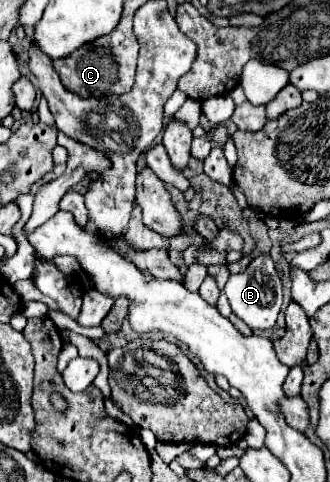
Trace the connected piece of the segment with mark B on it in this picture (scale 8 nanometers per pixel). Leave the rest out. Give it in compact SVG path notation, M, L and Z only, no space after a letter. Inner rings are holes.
M260 253L252 263L246 267L246 271L230 275L228 283L224 285L224 293L230 301L230 307L234 315L238 315L244 323L248 323L252 329L272 329L276 323L276 317L282 307L282 281L274 269L274 261L268 253Z

